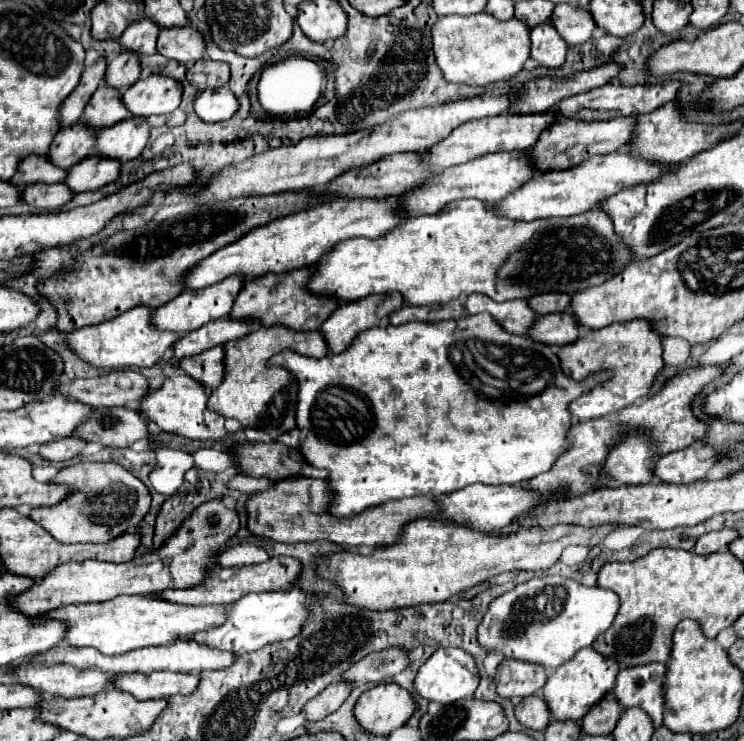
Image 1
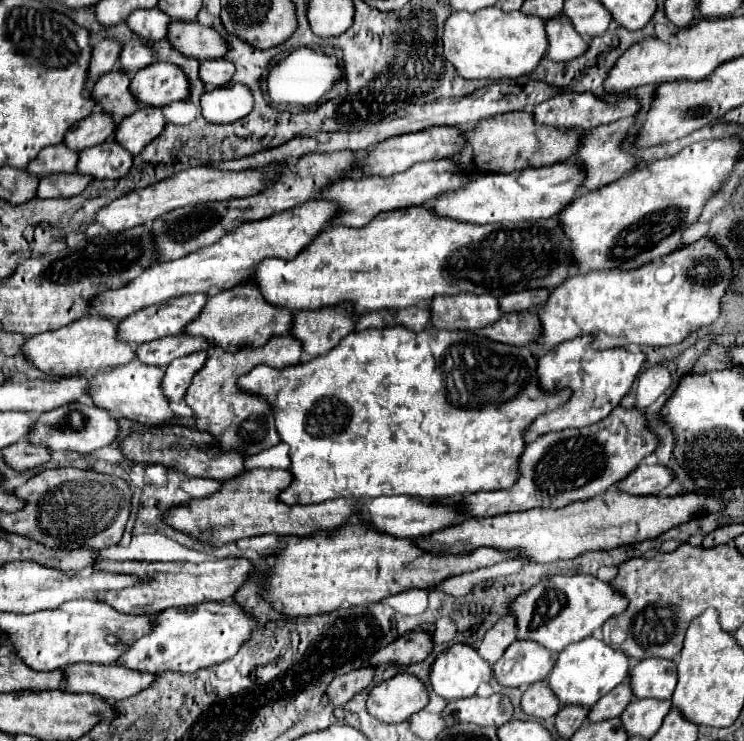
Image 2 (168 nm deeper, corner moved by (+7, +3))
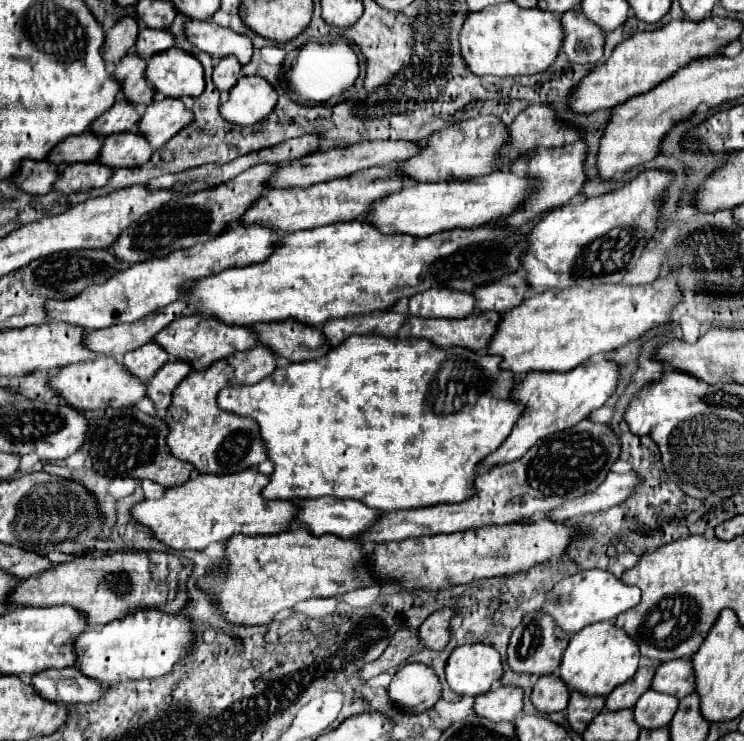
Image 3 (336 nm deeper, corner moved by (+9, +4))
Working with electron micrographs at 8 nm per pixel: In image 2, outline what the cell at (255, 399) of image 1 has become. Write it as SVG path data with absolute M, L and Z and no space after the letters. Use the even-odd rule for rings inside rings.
M273 336L267 340L267 344L259 348L239 348L237 352L229 352L221 346L215 346L209 352L209 358L205 366L195 374L191 388L187 390L187 404L189 408L201 418L207 416L211 422L211 430L217 436L223 450L239 448L247 456L259 454L265 448L271 448L279 442L279 434L275 430L275 416L271 410L271 404L255 394L249 394L237 386L237 378L245 374L247 370L253 370L257 364L267 366L291 366L301 362L303 344L291 336Z

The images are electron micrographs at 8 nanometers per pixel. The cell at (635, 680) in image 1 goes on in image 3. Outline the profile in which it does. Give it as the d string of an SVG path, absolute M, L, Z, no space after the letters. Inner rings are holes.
M675 659L657 667L653 689L683 699L695 691L695 673L691 659Z

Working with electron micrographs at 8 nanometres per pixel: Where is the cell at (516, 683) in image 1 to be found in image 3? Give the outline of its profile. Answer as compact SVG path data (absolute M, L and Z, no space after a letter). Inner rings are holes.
M531 611L513 629L511 643L507 649L507 663L517 673L531 673L531 675L553 673L553 671L557 671L557 667L561 663L561 657L563 657L563 651L565 651L569 639L571 639L571 635L561 631L555 625L551 615L547 615L543 611Z

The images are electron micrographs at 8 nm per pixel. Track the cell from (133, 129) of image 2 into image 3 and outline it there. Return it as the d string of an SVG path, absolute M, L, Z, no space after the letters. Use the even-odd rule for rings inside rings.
M157 97L139 121L139 131L149 137L149 143L159 149L173 135L185 129L193 121L193 111L185 107L181 99Z

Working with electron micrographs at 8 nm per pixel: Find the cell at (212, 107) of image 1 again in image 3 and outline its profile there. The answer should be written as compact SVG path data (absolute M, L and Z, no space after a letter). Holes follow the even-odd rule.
M243 75L243 77L239 77L237 85L229 91L229 101L223 103L219 111L227 121L231 121L235 125L255 125L255 123L267 119L273 113L275 105L277 105L277 91L267 79L263 79L259 75Z

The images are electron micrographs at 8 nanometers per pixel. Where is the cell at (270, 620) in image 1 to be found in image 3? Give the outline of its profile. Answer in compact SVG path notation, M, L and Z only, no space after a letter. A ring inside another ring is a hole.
M147 609L147 611L137 611L137 613L129 613L129 617L121 617L117 621L111 621L107 625L99 627L89 627L85 633L81 633L75 639L75 655L77 655L77 669L89 677L95 679L103 685L117 685L121 681L129 681L129 679L155 679L155 677L163 677L167 675L173 665L185 657L185 651L189 651L193 647L193 631L191 631L191 621L183 615L169 615L163 611L155 611L155 609Z

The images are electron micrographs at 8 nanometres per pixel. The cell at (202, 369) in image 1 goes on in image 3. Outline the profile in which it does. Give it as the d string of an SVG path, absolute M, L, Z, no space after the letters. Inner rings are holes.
M167 361L157 375L147 383L147 397L155 403L159 409L167 409L171 405L171 393L173 389L187 377L187 373L193 371L185 361Z

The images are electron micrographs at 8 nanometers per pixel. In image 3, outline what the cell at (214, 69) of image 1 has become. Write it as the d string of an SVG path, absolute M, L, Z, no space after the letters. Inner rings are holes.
M223 57L213 71L213 81L217 89L229 91L237 83L239 71L241 71L241 63L237 61L237 57Z

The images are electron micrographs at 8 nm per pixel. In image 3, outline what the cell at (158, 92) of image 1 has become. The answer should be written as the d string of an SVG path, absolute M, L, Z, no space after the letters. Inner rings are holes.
M177 47L149 59L147 79L167 97L197 97L205 89L201 61Z

